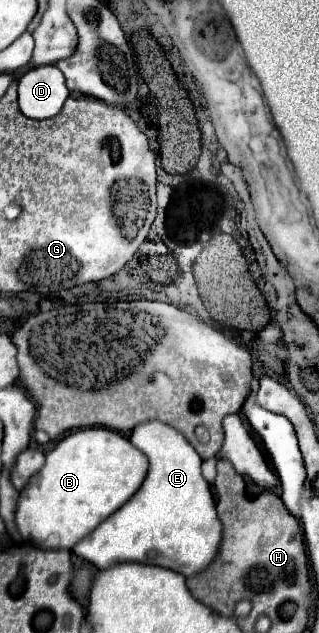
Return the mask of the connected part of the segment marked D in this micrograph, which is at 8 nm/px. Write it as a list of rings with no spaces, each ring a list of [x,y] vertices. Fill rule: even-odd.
[[[29,70],[19,80],[19,108],[33,120],[59,114],[69,90],[61,70]]]

